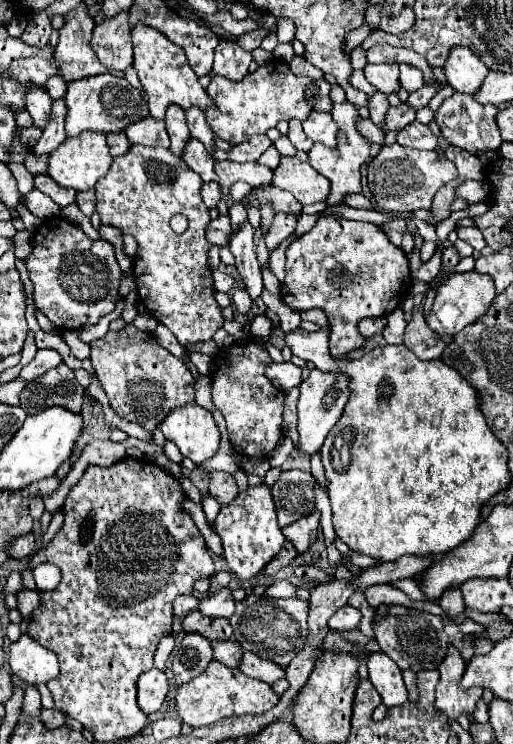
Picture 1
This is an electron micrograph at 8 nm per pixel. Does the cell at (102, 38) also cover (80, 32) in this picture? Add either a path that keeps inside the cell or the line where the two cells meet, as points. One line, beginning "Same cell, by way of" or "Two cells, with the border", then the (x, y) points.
Two cells, with the border (96, 24), (90, 42), (90, 46), (91, 49), (93, 49), (94, 54), (97, 56), (97, 59), (105, 67), (125, 72)

